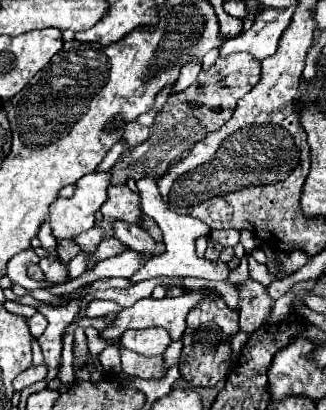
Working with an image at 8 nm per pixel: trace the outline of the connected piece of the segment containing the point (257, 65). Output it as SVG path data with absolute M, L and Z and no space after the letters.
M233 53L227 57L217 57L217 61L199 73L199 79L185 91L179 91L169 97L163 109L157 113L155 123L151 125L151 137L141 143L141 147L133 147L121 155L115 163L113 183L125 183L127 177L141 179L143 175L161 177L171 165L185 157L185 153L205 139L209 133L223 127L223 123L233 115L235 103L247 95L261 79L261 61L253 59L253 55Z

